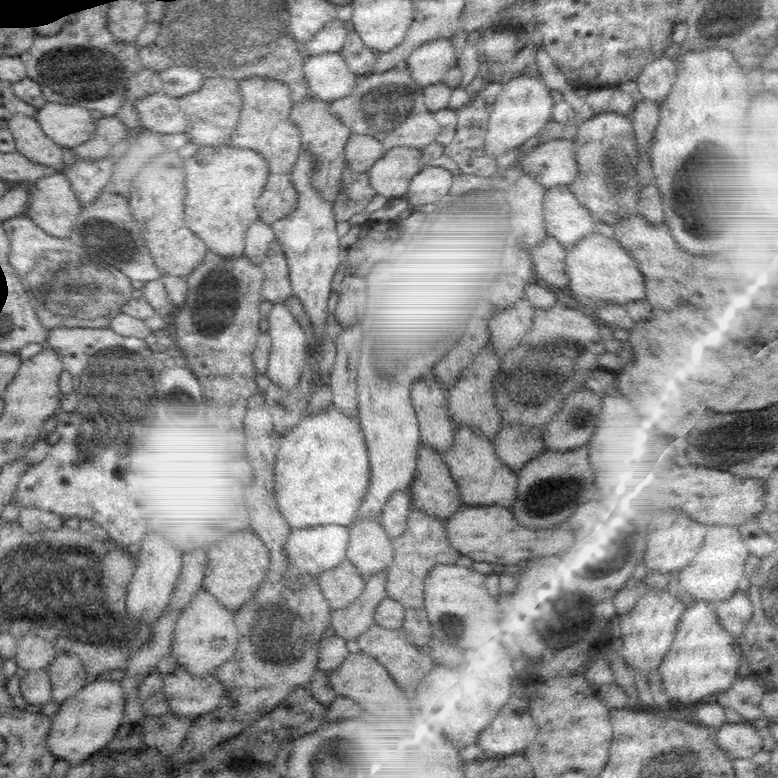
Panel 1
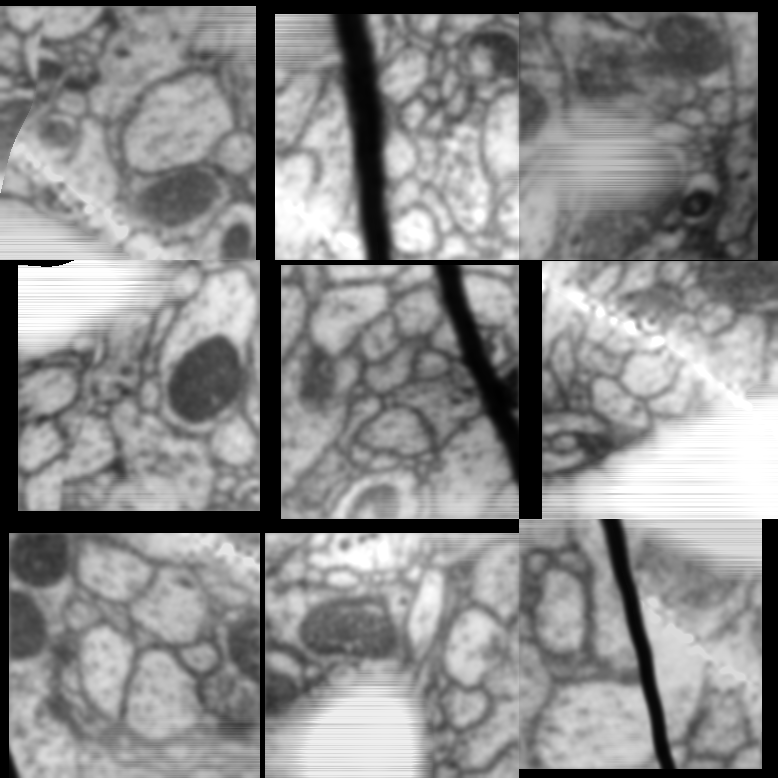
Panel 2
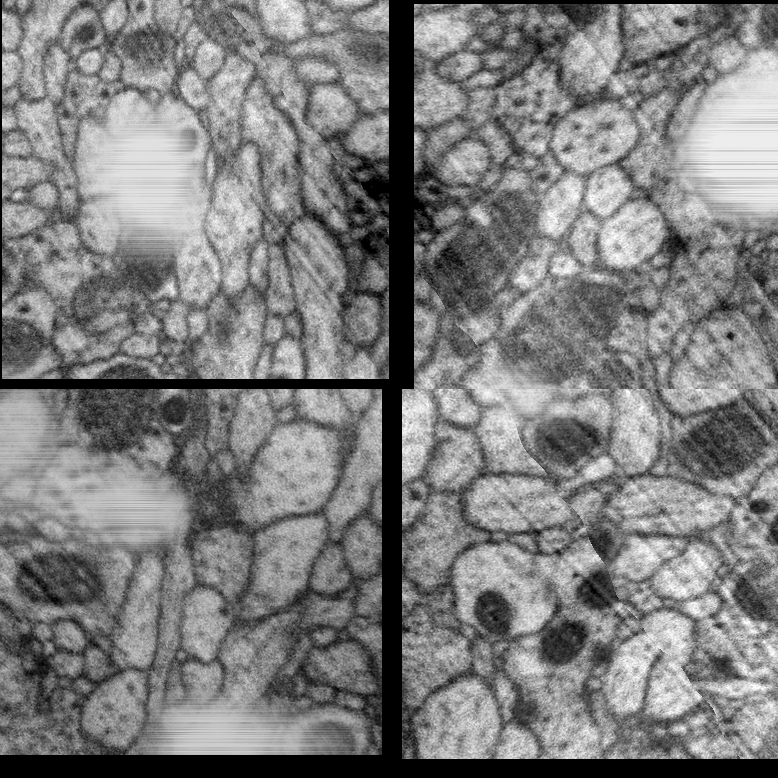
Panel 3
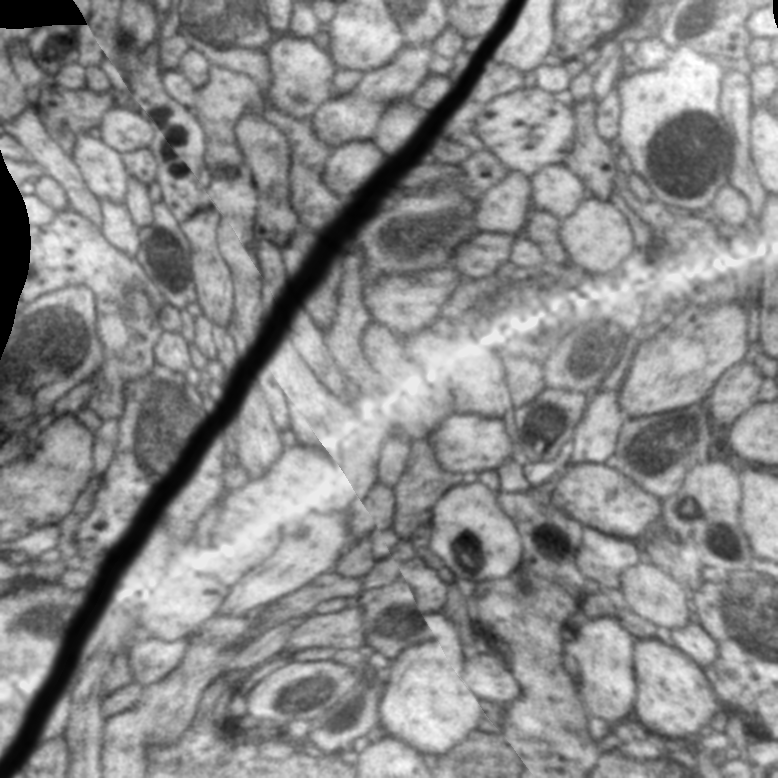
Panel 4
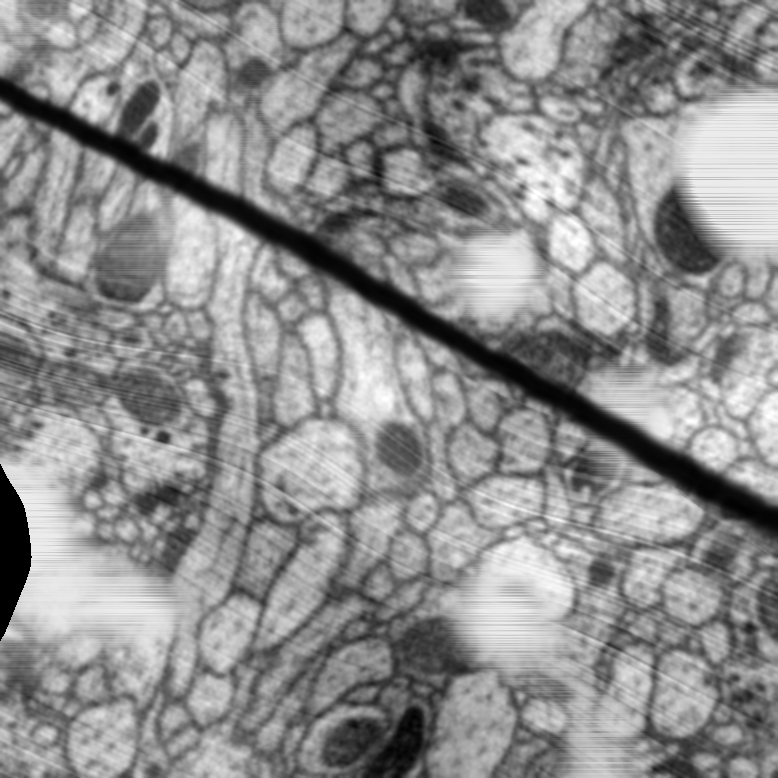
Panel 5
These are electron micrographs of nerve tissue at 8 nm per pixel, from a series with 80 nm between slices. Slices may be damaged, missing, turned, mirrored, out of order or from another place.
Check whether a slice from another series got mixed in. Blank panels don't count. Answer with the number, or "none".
none

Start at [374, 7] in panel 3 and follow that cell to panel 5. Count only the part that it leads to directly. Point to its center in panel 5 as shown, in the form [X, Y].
[295, 94]

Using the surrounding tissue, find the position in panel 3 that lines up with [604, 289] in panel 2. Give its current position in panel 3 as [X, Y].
[118, 15]

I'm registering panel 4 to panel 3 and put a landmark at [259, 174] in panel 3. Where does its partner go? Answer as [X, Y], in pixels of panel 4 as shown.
[255, 172]

